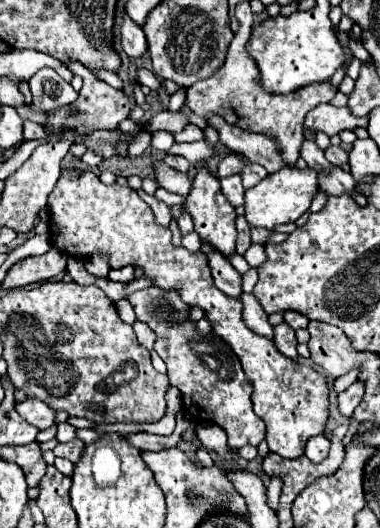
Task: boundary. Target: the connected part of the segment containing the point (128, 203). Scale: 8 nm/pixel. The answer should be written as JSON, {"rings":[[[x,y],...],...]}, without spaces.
{"rings":[[[62,169],[56,187],[48,195],[48,215],[50,243],[68,257],[88,259],[92,255],[106,255],[112,269],[126,265],[140,267],[152,279],[154,287],[178,291],[188,307],[200,307],[204,311],[204,317],[212,323],[212,331],[238,355],[246,379],[254,387],[254,411],[266,423],[266,441],[272,453],[296,459],[304,453],[306,441],[324,431],[328,419],[328,387],[324,377],[308,365],[296,363],[294,367],[294,361],[284,357],[274,341],[252,333],[244,325],[242,303],[216,289],[206,253],[174,247],[170,229],[154,221],[150,205],[134,189],[120,183],[104,185],[92,171]]]}

